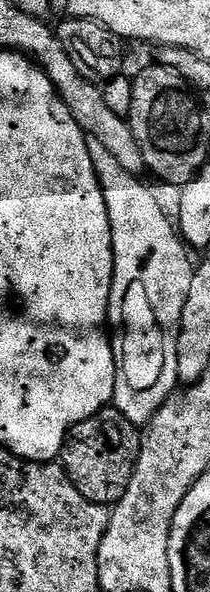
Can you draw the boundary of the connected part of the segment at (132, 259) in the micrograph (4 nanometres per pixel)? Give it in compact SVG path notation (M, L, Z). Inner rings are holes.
M88 137L88 148L90 149L90 161L94 161L94 173L98 177L102 193L106 197L106 213L110 217L110 229L112 230L112 248L114 249L114 277L112 278L112 301L110 304L110 319L113 324L116 322L116 331L114 327L114 350L116 352L116 394L114 396L114 406L116 410L121 411L121 413L124 414L124 416L128 418L130 422L137 425L144 425L147 424L149 419L152 419L156 410L159 409L164 402L166 402L169 395L173 394L173 392L177 390L178 384L180 383L180 374L178 373L178 341L180 340L180 322L182 321L182 313L186 309L186 297L190 293L190 281L192 280L194 263L191 263L191 261L188 260L188 251L186 248L184 248L183 241L180 240L178 236L176 236L177 228L174 226L174 223L174 228L172 228L172 223L170 220L168 220L168 215L166 212L164 212L163 205L160 204L158 200L156 200L155 193L143 183L143 178L134 176L126 169L122 169L122 165L118 165L118 157L112 156L112 154L108 152L105 147L103 147L102 141L98 141L98 137Z

